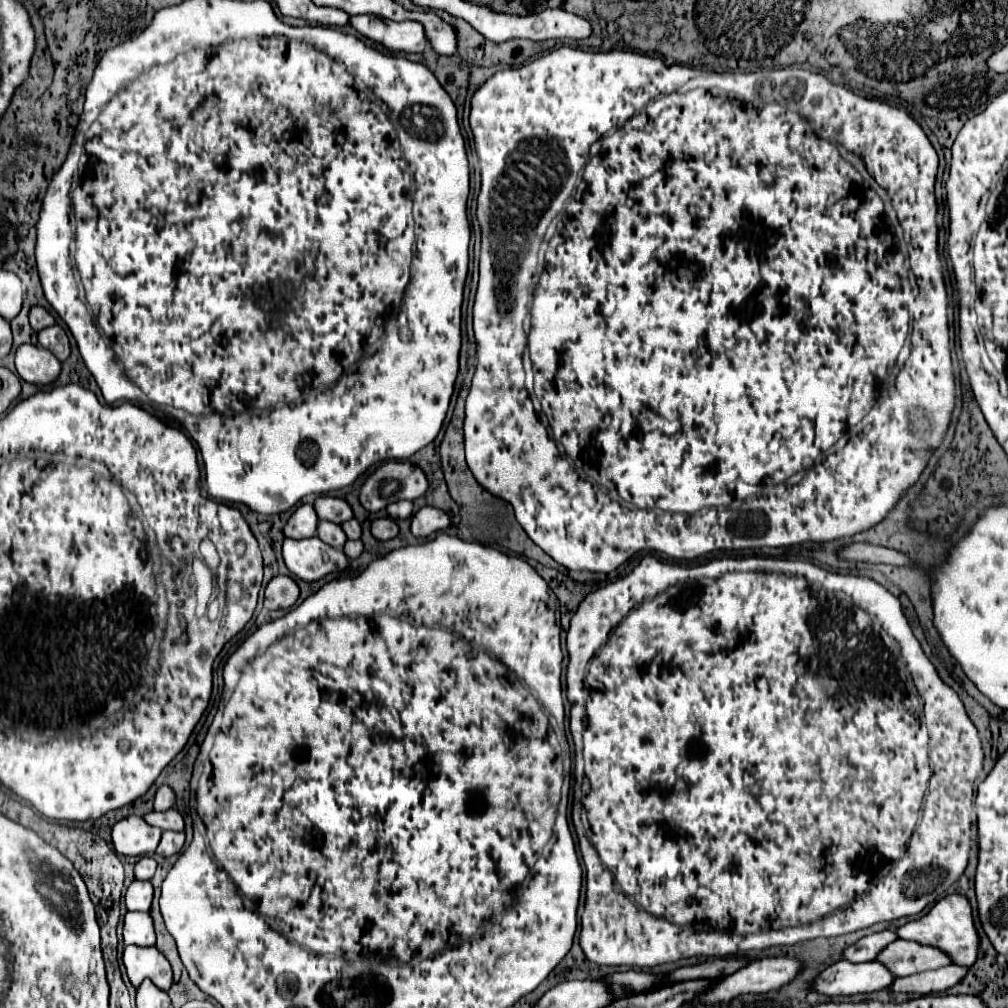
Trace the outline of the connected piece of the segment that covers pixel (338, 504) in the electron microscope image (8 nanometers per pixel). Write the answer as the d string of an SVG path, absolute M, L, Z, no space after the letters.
M319 496L315 500L315 512L317 512L319 520L329 520L335 524L343 524L349 518L353 518L351 506L345 500L333 498L333 496Z

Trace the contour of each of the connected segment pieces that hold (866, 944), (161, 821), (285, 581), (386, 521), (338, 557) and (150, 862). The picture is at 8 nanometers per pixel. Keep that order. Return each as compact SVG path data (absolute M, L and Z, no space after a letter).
M883 930L883 932L877 932L877 934L861 938L853 946L849 946L843 952L843 956L849 962L869 962L869 960L875 960L877 954L883 948L887 948L891 942L895 942L895 940L897 940L897 934L893 930Z
M173 808L165 810L165 812L149 812L143 818L147 824L153 824L161 830L175 830L175 832L183 830L183 816Z
M275 576L265 590L265 608L287 610L299 598L299 586L291 576Z
M379 518L371 524L371 534L377 538L377 540L391 540L399 534L399 526L395 520L391 518Z
M317 536L305 540L285 538L283 560L287 568L305 582L315 582L331 572L341 572L349 566L349 558L335 548L329 548Z
M143 856L137 864L135 864L135 878L137 880L151 880L153 874L155 874L155 868L157 868L157 862L149 856Z

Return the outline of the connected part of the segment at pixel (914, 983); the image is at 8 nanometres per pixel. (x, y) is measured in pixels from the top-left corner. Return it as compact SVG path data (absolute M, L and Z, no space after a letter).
M949 964L949 966L937 968L937 970L897 978L897 982L893 984L891 990L893 992L915 992L915 994L945 992L947 988L953 988L957 982L961 982L963 976L967 974L967 970L969 968L965 968L965 966Z

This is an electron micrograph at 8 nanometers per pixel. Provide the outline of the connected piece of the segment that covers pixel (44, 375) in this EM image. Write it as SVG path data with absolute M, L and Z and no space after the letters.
M23 344L17 348L15 366L19 376L35 386L49 386L61 372L61 362L45 348L35 344Z

